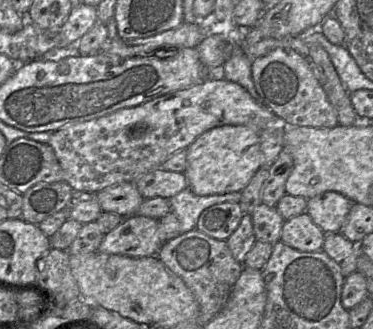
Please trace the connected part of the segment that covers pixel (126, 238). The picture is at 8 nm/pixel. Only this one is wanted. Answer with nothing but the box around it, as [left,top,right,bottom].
[97,215,162,257]

